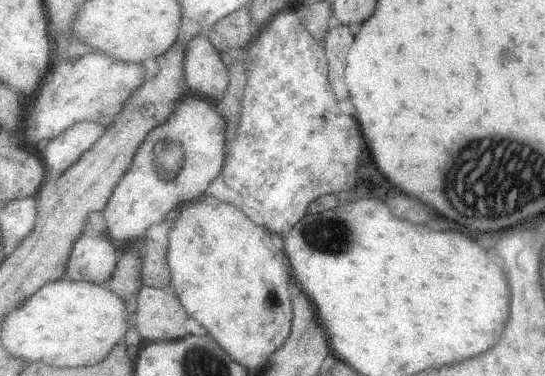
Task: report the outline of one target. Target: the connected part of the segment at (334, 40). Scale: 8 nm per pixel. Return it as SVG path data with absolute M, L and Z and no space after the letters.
M333 24L333 28L327 34L327 56L331 60L331 84L335 88L335 94L341 100L349 100L349 90L347 90L347 82L345 82L345 68L347 68L347 54L349 48L355 44L357 36L355 36L355 28L353 26L341 26L341 24Z

